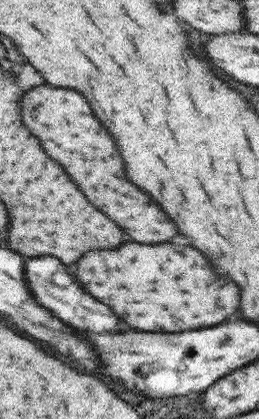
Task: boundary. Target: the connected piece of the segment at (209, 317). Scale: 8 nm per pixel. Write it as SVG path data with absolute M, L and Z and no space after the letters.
M128 242L114 252L90 252L86 260L78 260L73 266L76 268L74 278L78 284L82 284L82 288L86 288L86 292L90 292L90 296L112 308L116 316L124 314L118 316L122 324L144 332L184 332L196 328L212 328L216 324L226 324L226 320L234 320L234 316L238 316L238 306L242 304L242 290L226 278L218 280L206 258L190 246L178 246L170 242Z

